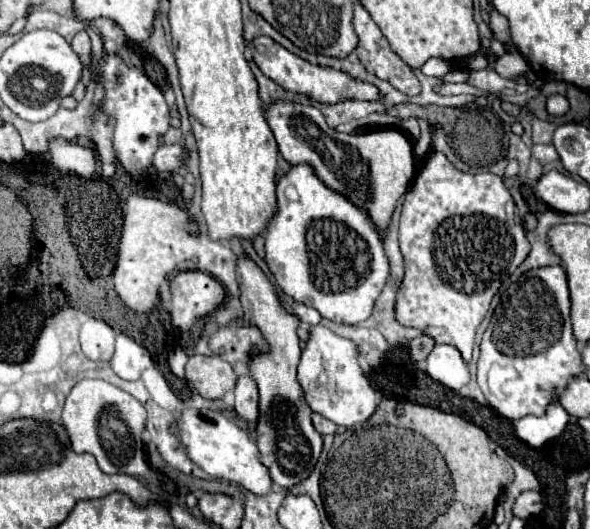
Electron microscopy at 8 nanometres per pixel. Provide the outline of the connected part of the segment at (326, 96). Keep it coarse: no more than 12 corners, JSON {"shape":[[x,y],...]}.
{"shape":[[271,38],[255,64],[285,90],[321,104],[375,102],[373,84],[291,54]]}

